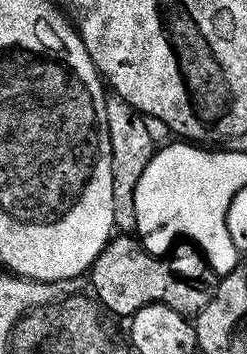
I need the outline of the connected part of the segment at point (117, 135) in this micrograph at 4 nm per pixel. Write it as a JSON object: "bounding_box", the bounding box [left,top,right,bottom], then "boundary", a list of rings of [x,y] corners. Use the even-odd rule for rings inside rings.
{"bounding_box":[106,94,152,233],"boundary":[[[109,94],[106,98],[106,125],[110,133],[110,157],[112,158],[112,176],[114,177],[114,221],[115,230],[120,233],[132,233],[136,229],[134,213],[134,193],[146,165],[152,159],[152,131],[149,120],[134,110],[125,99]]]}

